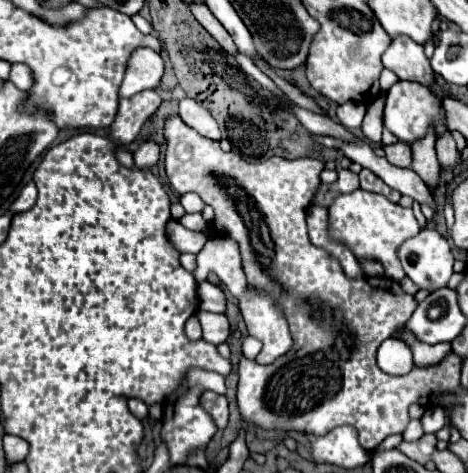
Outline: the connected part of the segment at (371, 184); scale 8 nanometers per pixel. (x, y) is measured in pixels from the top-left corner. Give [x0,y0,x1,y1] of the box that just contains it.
[358,169,402,203]

